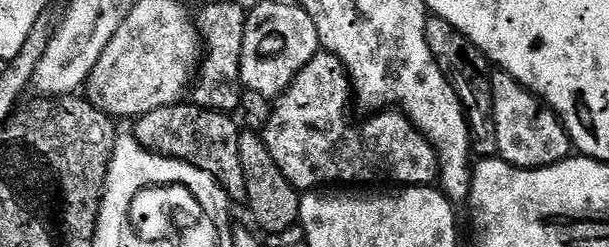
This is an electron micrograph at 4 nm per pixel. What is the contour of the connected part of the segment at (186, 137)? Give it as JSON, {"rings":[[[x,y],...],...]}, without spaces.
{"rings":[[[183,100],[176,106],[156,108],[133,123],[132,133],[146,150],[175,158],[194,167],[195,171],[211,174],[226,185],[226,190],[240,204],[246,202],[246,181],[240,156],[240,127],[229,113],[210,110]]]}

